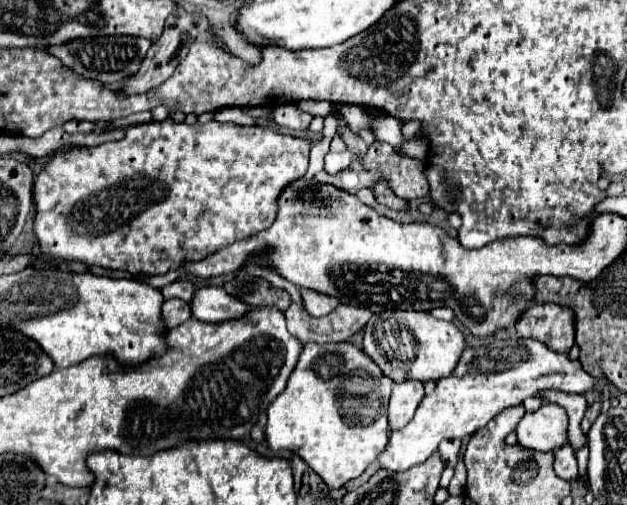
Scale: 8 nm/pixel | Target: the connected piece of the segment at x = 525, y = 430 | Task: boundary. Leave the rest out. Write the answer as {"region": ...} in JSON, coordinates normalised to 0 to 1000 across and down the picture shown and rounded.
{"region":[[[868,796],[855,816],[839,816],[823,844],[826,879],[848,891],[890,891],[903,879],[906,824],[890,800]]]}

